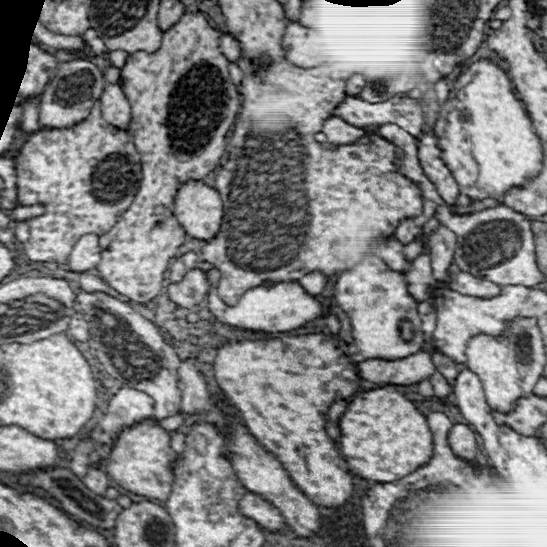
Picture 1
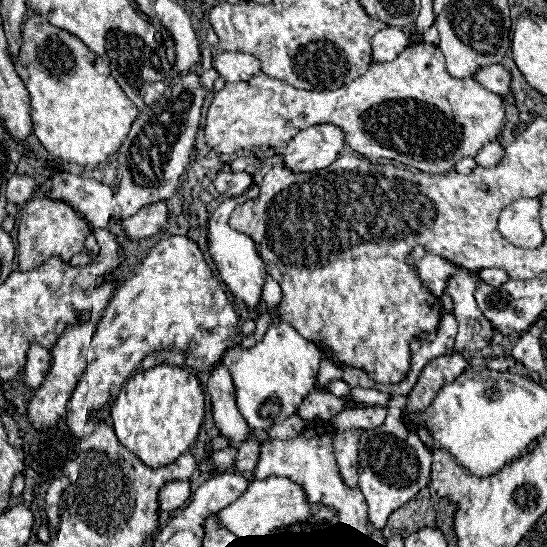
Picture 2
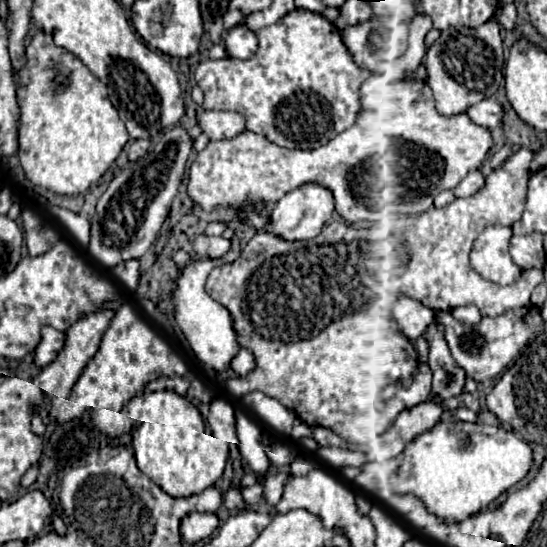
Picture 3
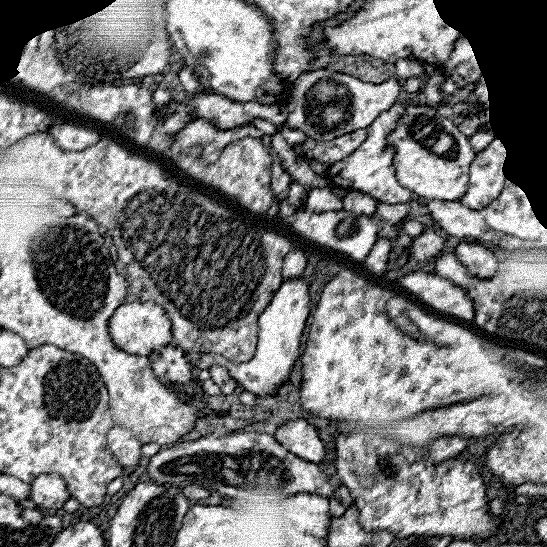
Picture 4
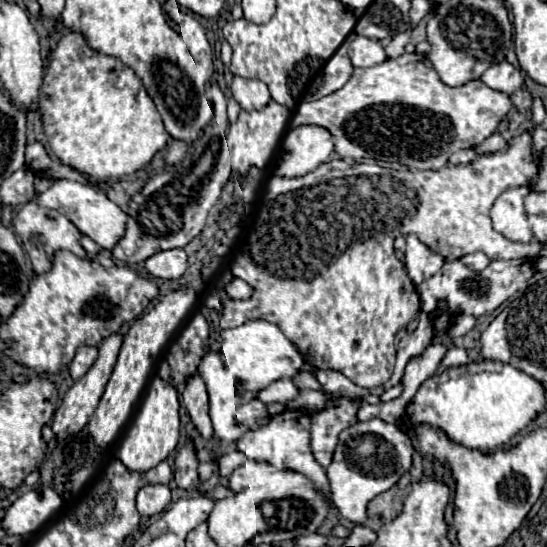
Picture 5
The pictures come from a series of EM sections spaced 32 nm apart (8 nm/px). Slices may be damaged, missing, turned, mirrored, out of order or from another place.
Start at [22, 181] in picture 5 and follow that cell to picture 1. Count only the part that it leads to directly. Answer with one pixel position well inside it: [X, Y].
[96, 479]

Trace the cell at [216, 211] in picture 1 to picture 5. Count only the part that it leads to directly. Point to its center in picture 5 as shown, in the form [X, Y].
[308, 147]

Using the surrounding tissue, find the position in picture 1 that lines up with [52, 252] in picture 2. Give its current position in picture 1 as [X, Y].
[161, 464]

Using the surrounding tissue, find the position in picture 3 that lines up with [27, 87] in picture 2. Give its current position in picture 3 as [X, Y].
[22, 110]

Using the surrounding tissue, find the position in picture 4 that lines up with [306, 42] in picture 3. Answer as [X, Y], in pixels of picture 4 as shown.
[11, 439]

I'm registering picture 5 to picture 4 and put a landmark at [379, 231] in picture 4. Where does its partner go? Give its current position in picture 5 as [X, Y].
[219, 440]

